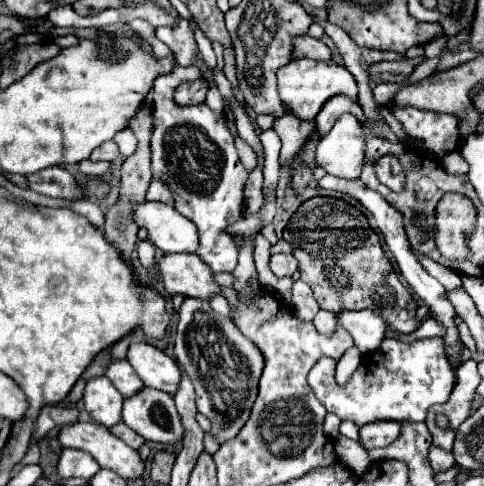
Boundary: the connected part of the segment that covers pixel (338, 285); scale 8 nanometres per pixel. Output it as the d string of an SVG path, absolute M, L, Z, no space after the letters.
M323 196L303 202L285 226L283 238L293 246L301 280L311 286L313 296L323 310L337 314L343 310L369 308L387 316L387 324L395 332L411 334L419 328L419 320L415 318L417 302L401 284L381 246L381 238L369 226L367 216L349 202Z

